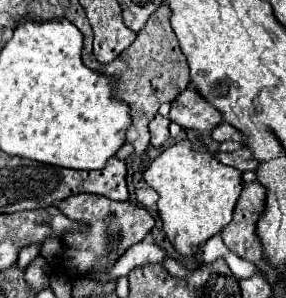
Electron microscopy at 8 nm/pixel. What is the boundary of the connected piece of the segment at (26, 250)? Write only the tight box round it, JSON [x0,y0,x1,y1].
[17,245,39,269]

